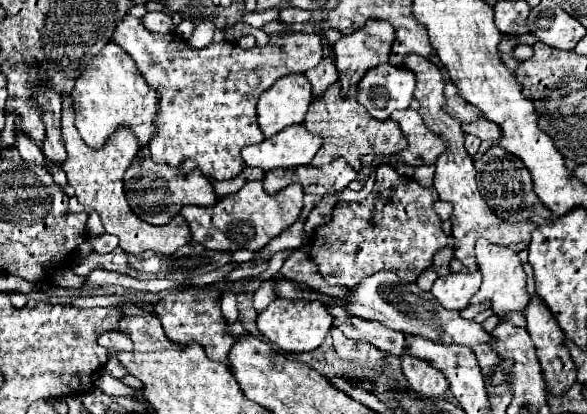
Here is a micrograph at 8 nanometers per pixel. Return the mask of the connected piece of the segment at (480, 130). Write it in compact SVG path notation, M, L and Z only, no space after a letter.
M481 118L481 120L473 122L473 124L463 124L463 130L467 134L475 134L477 138L489 140L493 144L497 144L499 138L501 138L501 128L495 126L493 122L489 122L489 120L485 120L485 118Z

